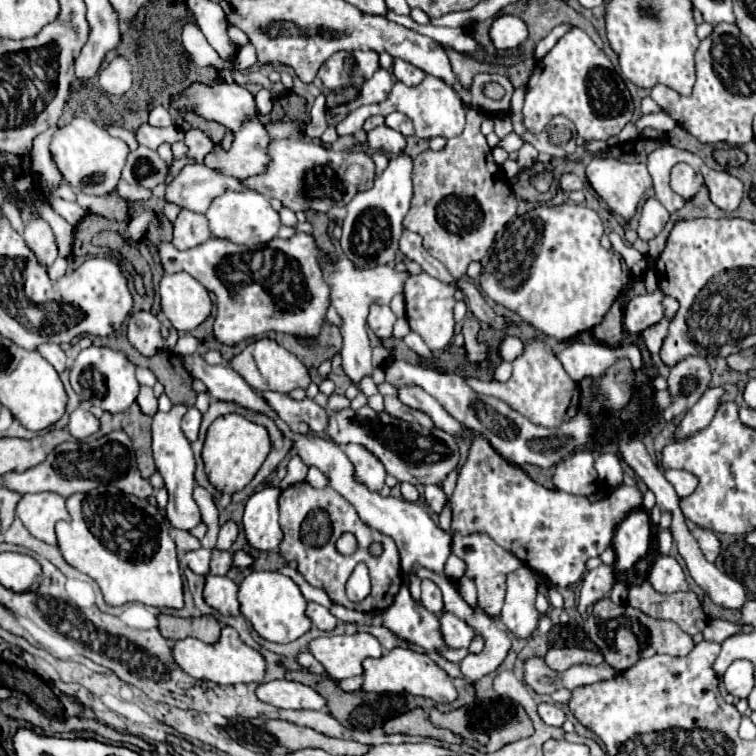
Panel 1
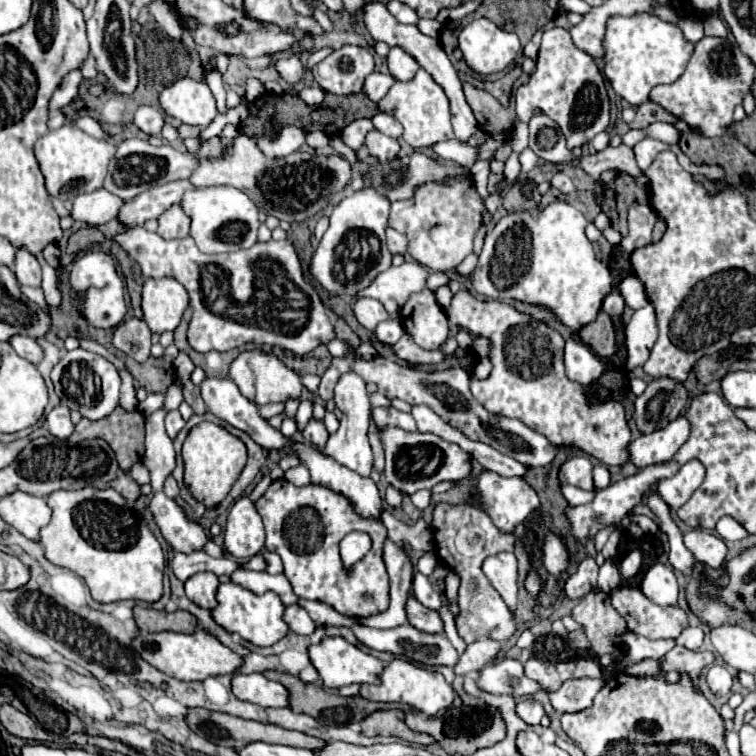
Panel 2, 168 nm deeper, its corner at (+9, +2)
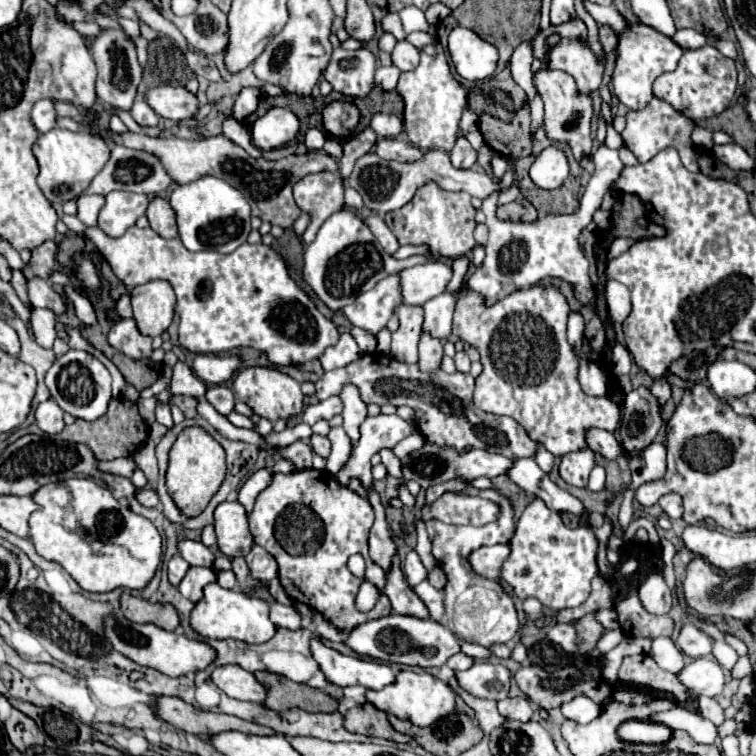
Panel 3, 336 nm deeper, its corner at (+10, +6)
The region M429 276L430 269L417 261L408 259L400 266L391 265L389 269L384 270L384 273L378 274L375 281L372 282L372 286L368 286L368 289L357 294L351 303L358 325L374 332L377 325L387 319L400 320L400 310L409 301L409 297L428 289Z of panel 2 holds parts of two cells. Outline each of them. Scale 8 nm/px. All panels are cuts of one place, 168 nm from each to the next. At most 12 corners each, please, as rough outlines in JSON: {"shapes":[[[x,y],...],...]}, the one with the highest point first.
{"shapes":[[[391,265],[355,299],[385,302],[391,320],[412,294],[428,289],[430,269]],[[361,297],[351,307],[358,325],[374,332],[390,319],[385,302]]]}

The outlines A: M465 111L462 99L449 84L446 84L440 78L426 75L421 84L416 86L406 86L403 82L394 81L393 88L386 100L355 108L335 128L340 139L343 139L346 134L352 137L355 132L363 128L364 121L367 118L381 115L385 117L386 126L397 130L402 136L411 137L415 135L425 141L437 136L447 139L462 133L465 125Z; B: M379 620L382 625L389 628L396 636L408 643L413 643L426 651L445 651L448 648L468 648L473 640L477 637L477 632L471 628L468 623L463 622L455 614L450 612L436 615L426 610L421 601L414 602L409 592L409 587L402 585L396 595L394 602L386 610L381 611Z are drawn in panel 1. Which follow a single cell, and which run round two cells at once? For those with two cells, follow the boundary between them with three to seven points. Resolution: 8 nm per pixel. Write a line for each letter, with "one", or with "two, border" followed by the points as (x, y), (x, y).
A: two, border (385, 117), (392, 111), (401, 111), (409, 119), (415, 134)
B: two, border (439, 615), (438, 622), (441, 634), (449, 647)

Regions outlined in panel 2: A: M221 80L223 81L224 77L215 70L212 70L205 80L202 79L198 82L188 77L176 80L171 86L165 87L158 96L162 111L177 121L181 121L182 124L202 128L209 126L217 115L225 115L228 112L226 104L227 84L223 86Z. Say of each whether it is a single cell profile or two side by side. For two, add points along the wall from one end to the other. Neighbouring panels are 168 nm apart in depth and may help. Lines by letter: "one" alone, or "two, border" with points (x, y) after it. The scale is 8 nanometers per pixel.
A: two, border (204, 80), (212, 93), (218, 114)

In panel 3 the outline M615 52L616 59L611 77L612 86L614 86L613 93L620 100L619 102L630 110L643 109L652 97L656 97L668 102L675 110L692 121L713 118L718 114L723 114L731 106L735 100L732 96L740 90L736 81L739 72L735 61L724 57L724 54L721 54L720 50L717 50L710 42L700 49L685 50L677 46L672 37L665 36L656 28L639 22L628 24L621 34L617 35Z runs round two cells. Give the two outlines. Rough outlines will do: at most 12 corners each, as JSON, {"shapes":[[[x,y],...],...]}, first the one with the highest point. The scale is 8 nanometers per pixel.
{"shapes":[[[639,22],[617,35],[613,93],[630,110],[685,49]],[[708,42],[658,76],[653,97],[692,121],[740,90],[732,58]]]}

